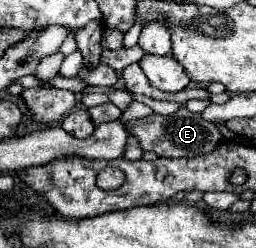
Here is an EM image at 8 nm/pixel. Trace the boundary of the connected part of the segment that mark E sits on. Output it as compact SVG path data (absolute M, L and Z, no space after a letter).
M181 106L175 114L169 116L151 114L133 122L125 122L125 128L127 132L133 130L143 150L153 150L161 158L195 158L199 154L211 154L223 140L223 134L213 122L203 120L201 114L189 112L185 106Z

